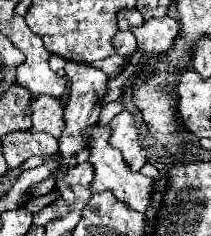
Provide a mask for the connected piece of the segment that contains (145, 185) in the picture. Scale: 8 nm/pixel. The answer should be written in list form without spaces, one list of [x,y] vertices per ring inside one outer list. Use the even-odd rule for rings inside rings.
[[[93,125],[93,127],[87,127],[83,137],[85,137],[85,147],[89,149],[89,163],[95,167],[95,177],[93,177],[93,183],[91,183],[91,191],[93,193],[99,193],[99,191],[113,191],[121,201],[125,201],[131,209],[135,211],[145,211],[149,207],[149,193],[151,193],[151,183],[153,179],[151,177],[145,177],[141,173],[131,173],[129,165],[125,165],[125,159],[121,157],[121,151],[117,151],[117,147],[113,147],[109,143],[109,137],[111,137],[111,127],[101,127],[101,125]]]

